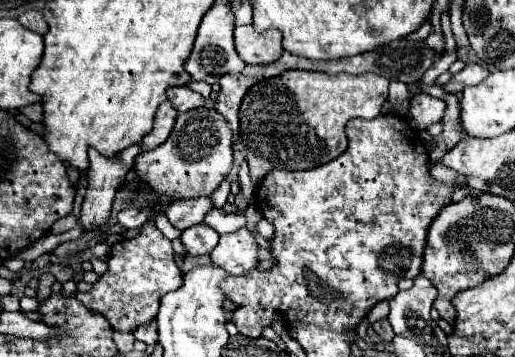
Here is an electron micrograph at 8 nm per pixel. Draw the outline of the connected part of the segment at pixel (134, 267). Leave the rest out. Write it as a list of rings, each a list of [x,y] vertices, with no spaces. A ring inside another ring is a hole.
[[[154,216],[142,224],[140,234],[124,240],[118,252],[110,252],[106,264],[108,270],[100,276],[88,294],[78,292],[78,300],[86,308],[102,314],[110,326],[120,332],[132,332],[134,328],[156,318],[160,298],[166,292],[182,286],[182,272],[174,262],[172,242],[154,226]]]

